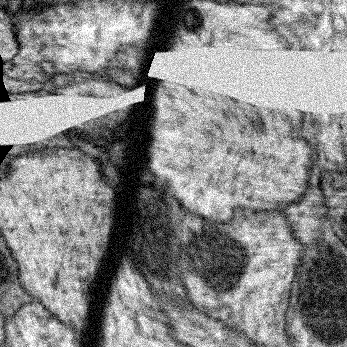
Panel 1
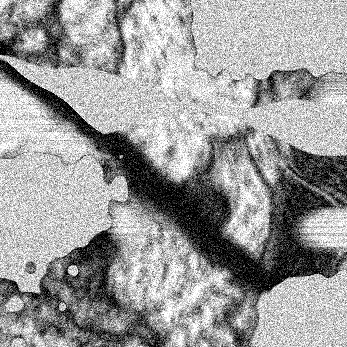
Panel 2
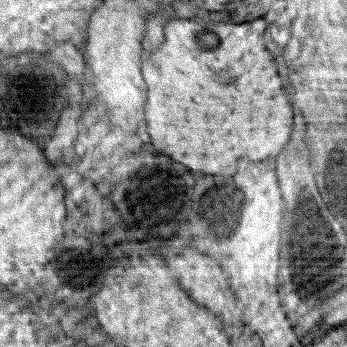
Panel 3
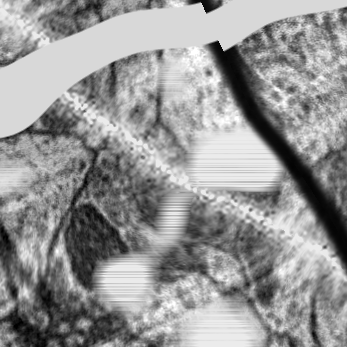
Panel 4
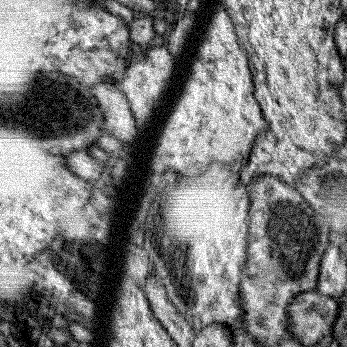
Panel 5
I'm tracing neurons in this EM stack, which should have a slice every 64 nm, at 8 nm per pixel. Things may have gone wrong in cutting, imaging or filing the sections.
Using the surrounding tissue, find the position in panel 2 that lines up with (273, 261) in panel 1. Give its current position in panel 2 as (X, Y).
(253, 211)

